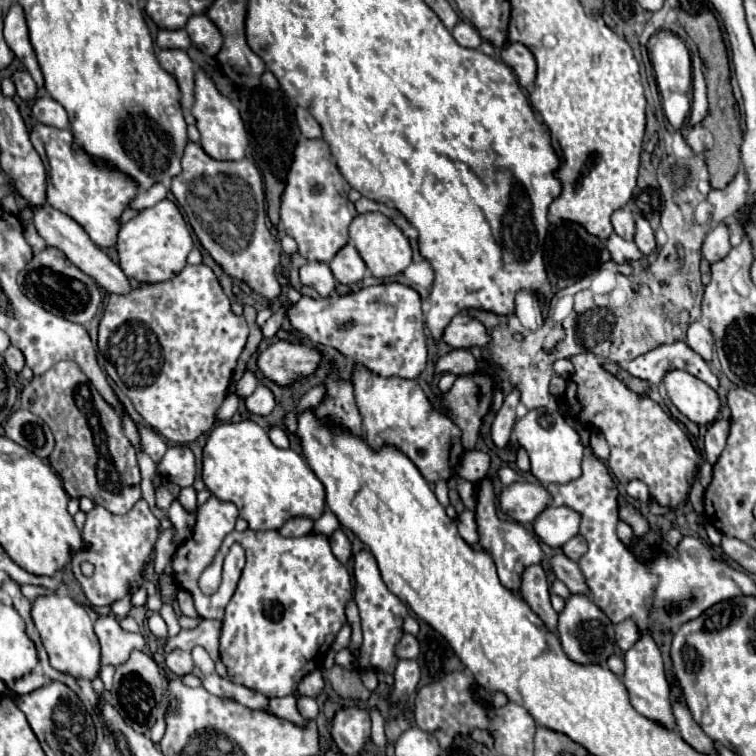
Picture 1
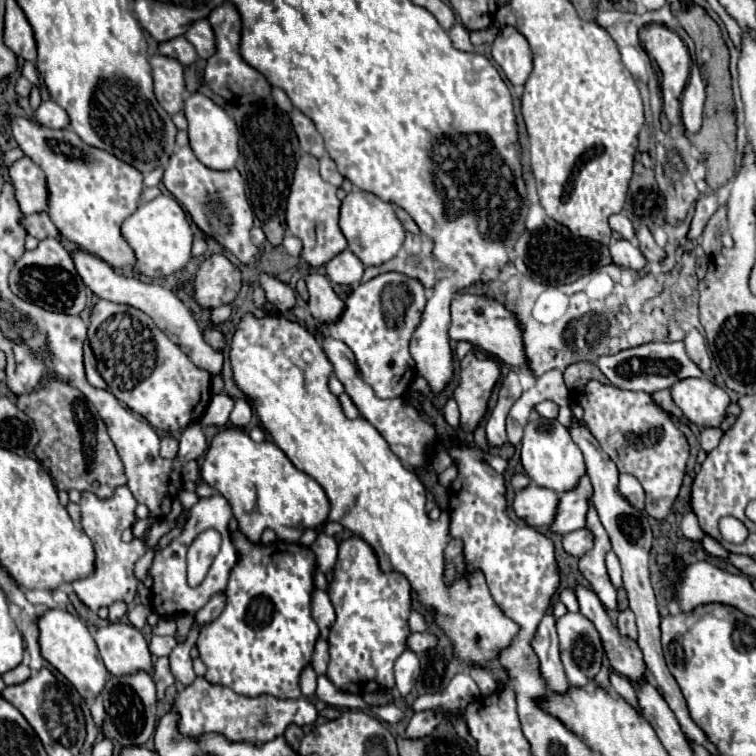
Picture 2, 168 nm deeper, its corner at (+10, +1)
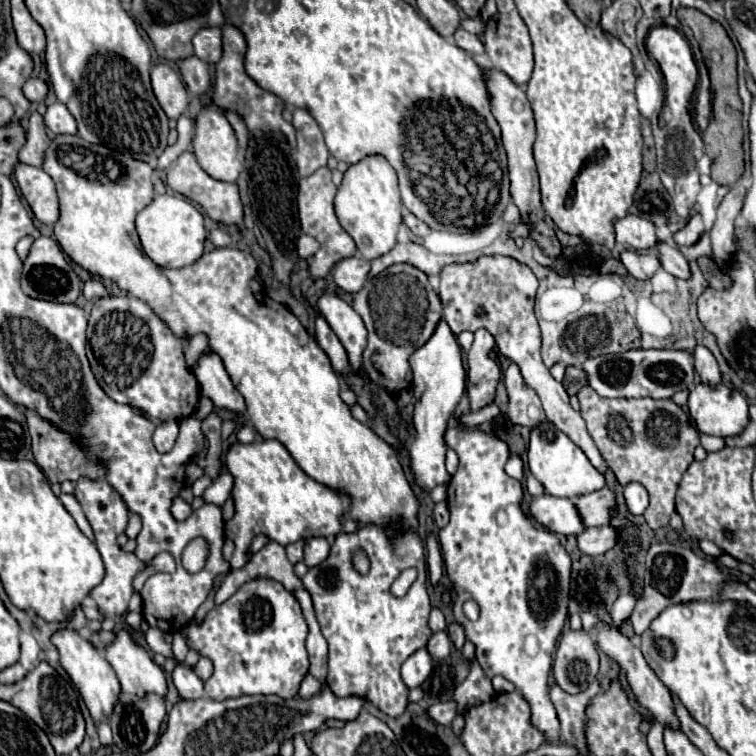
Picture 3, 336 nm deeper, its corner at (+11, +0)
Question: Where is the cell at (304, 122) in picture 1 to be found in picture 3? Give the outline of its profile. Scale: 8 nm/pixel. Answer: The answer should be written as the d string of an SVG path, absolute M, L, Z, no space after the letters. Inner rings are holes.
M296 109L292 125L296 129L296 161L300 175L310 175L328 161L328 147L314 117L306 109Z

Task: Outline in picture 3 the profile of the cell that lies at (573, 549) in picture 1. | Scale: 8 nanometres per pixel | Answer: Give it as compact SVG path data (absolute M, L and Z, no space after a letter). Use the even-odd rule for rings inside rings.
M608 525L588 527L576 537L576 545L584 555L602 555L616 547L616 531Z

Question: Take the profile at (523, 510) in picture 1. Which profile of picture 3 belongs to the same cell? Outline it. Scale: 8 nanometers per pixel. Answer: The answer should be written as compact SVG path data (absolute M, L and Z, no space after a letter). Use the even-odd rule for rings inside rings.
M544 493L530 501L528 511L540 525L544 525L552 533L578 535L584 531L578 511L570 499L560 499Z

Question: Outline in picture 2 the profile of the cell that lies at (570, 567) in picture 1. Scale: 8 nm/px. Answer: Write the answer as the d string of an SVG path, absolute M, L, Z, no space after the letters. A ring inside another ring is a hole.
M577 586L575 594L577 594L579 606L581 606L581 614L587 616L595 624L597 632L601 634L601 642L603 642L611 668L617 674L629 678L631 682L643 680L645 662L643 662L643 654L641 654L641 648L637 646L637 642L619 634L617 626L609 620L605 608L599 606L599 598L595 592L591 592L583 586Z

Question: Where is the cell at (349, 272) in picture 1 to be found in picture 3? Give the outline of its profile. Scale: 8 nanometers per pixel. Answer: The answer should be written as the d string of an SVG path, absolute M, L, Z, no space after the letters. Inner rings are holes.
M358 255L354 257L346 257L346 259L340 259L334 269L332 269L332 277L334 277L334 283L348 291L348 293L356 293L362 289L364 281L366 281L366 275L370 271L370 263L360 259Z

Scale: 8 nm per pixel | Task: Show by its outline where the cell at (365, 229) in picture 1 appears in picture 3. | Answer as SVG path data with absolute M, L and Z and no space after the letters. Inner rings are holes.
M372 155L356 165L350 165L336 193L334 207L342 229L354 239L356 249L366 261L382 257L394 249L396 233L402 223L402 203L396 173L384 157Z

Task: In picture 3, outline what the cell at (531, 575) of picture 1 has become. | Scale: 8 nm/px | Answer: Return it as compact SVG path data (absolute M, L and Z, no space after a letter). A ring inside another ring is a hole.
M556 681L550 685L550 699L558 711L562 739L580 749L580 753L588 753L588 745L584 745L584 729L586 729L586 705L590 699L601 691L598 681L592 682L586 690L578 694L564 693Z

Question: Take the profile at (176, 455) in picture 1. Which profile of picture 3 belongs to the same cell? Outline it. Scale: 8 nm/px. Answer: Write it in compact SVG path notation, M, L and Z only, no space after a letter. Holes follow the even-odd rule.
M166 421L154 431L154 447L160 453L168 453L178 437L178 421Z

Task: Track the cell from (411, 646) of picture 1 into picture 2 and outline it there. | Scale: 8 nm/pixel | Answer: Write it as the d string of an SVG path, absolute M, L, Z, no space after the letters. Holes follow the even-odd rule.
M421 632L421 634L411 634L407 640L407 648L413 650L415 654L421 654L429 648L435 648L439 644L439 638L431 632Z

